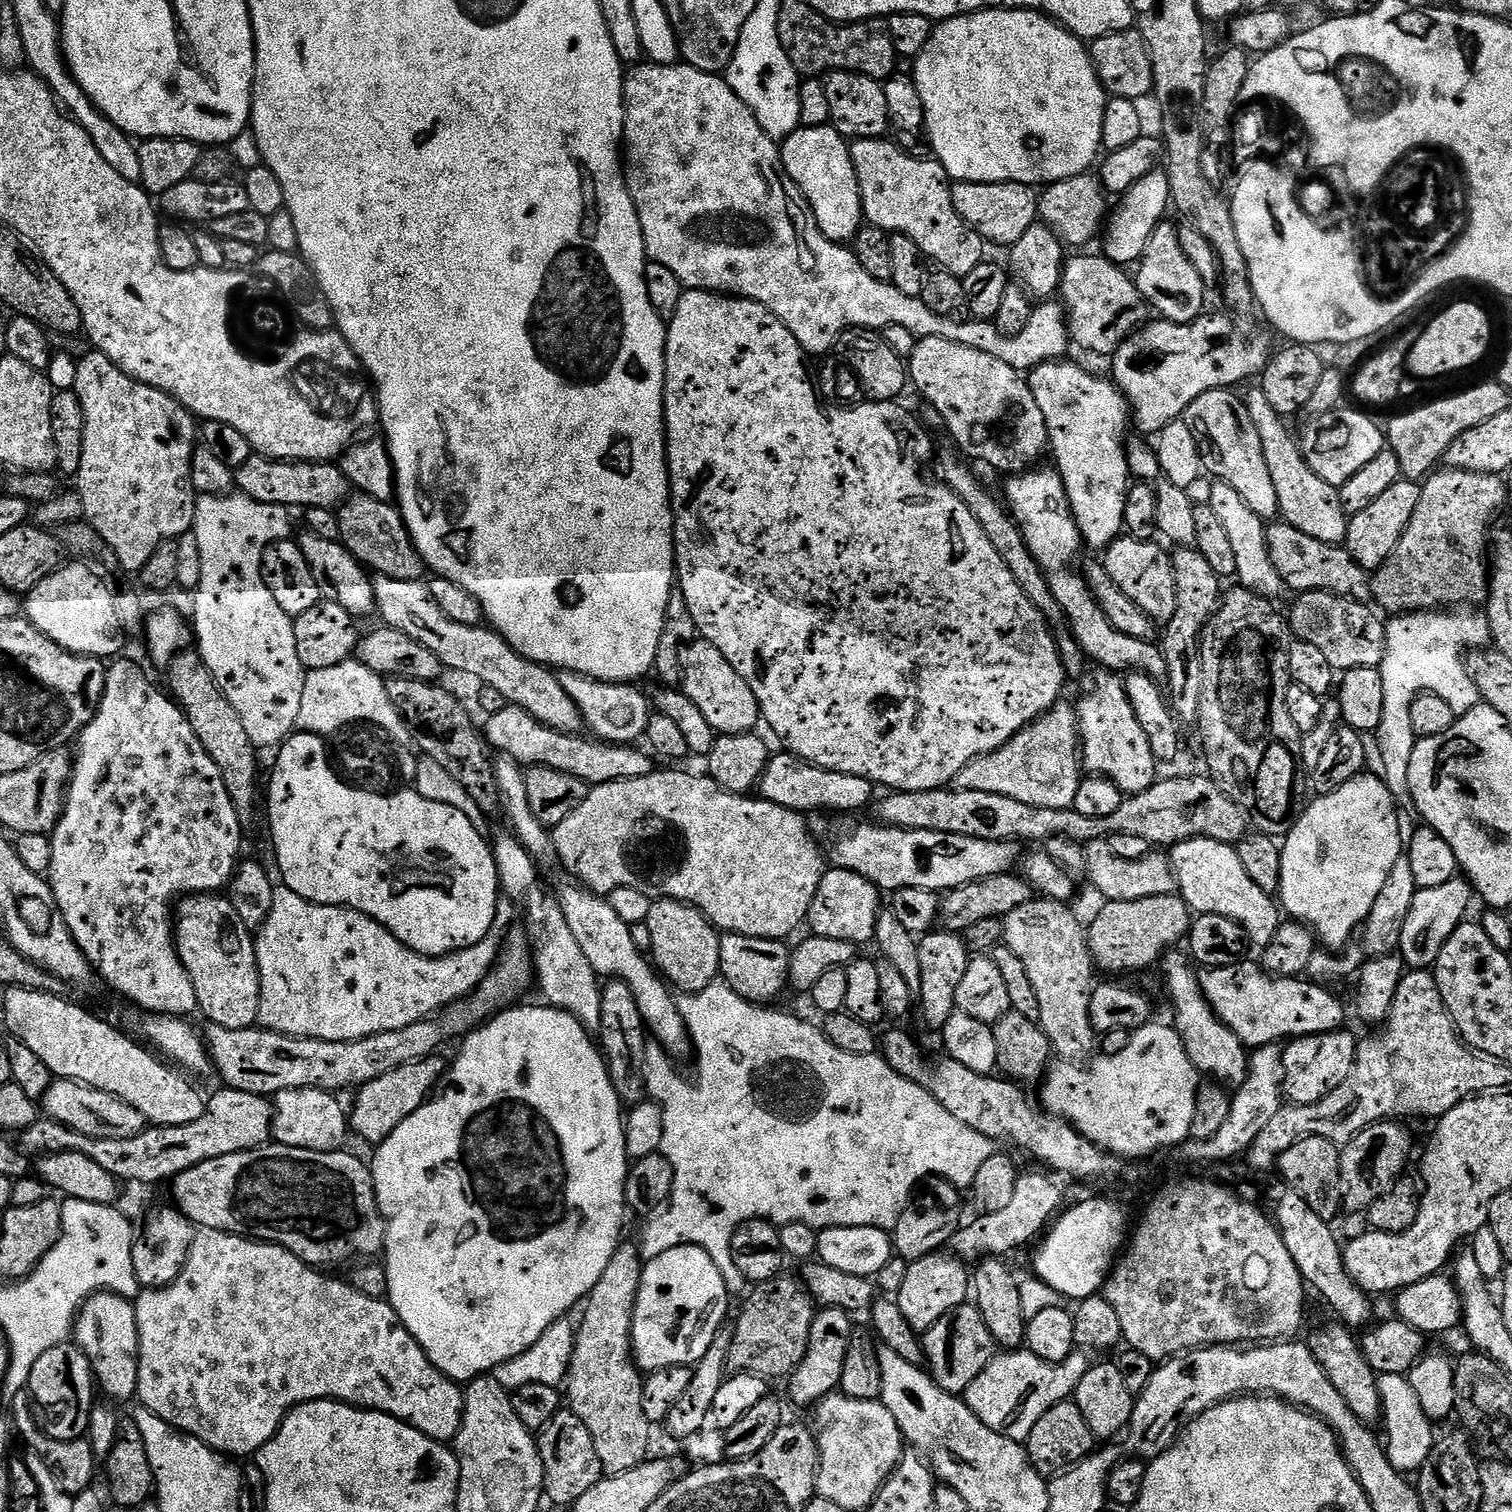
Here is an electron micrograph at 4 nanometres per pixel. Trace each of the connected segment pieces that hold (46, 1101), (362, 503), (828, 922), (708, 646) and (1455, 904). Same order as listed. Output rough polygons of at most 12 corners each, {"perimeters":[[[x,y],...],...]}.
{"perimeters":[[[53,1079],[45,1117],[80,1136],[134,1138],[146,1121],[130,1102]],[[349,495],[339,541],[369,573],[423,581],[399,507]],[[829,867],[806,921],[811,935],[871,945],[881,889]],[[683,649],[680,684],[717,734],[746,735],[758,698],[722,650]],[[1457,878],[1414,894],[1398,955],[1435,965],[1465,923],[1472,885]]]}

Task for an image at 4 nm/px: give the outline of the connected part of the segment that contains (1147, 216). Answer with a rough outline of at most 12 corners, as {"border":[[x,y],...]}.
{"border":[[1157,168],[1107,217],[1102,254],[1127,267],[1165,219],[1168,173]]}

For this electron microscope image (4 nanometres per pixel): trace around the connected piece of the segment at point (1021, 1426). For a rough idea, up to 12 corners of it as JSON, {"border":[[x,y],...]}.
{"border":[[1084,1350],[1057,1364],[992,1357],[962,1399],[990,1430],[1024,1442],[1075,1393]]}

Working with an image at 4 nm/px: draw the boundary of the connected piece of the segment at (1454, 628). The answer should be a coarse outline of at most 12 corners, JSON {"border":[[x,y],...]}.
{"border":[[1480,610],[1387,621],[1383,780],[1402,832],[1409,784],[1410,706],[1433,692],[1457,714],[1481,703],[1466,653],[1491,644]]}

